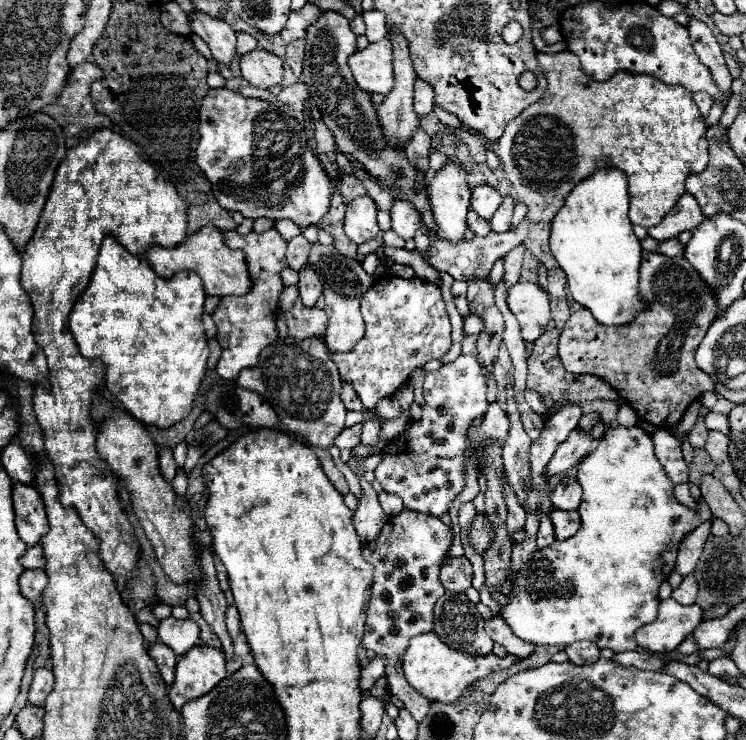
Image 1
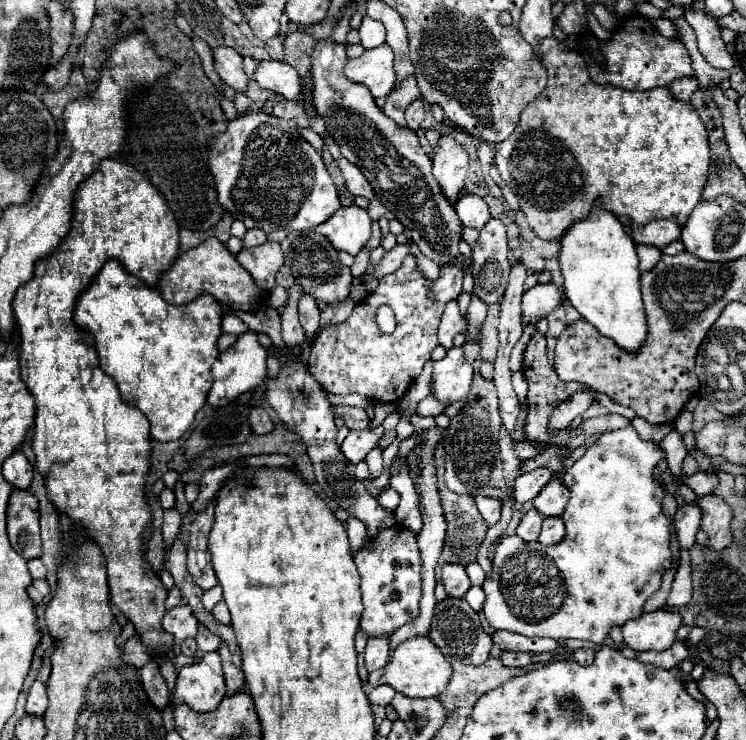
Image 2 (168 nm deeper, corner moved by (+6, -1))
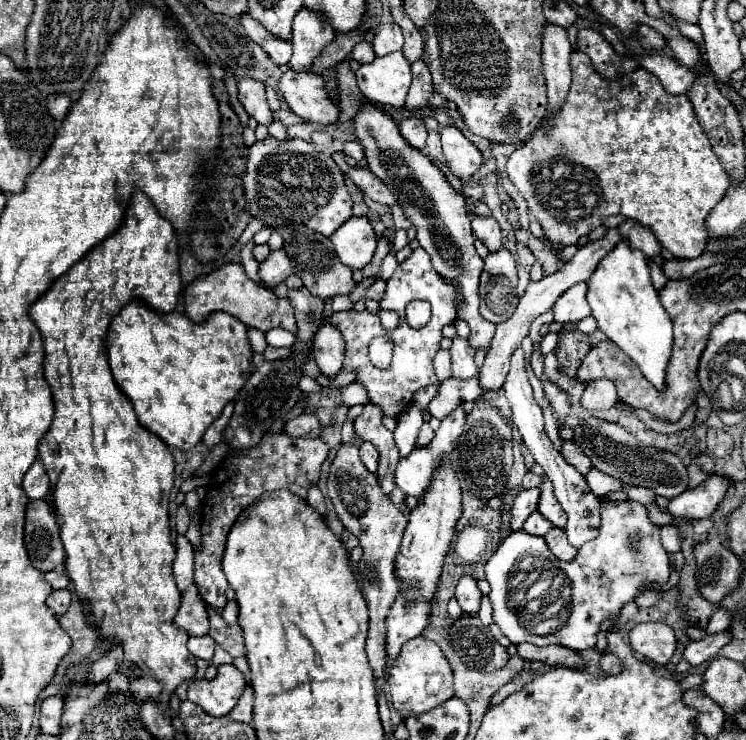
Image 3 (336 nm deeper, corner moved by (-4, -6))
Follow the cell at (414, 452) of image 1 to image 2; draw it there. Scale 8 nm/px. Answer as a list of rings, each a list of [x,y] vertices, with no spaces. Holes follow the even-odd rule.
[[[451,347],[447,355],[433,365],[433,395],[443,403],[465,403],[473,373],[473,367],[463,355],[463,347]]]

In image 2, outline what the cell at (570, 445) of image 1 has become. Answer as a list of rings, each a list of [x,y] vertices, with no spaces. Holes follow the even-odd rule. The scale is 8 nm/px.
[[[545,467],[529,471],[529,473],[521,473],[515,479],[515,501],[523,505],[523,503],[535,499],[535,495],[549,483],[551,477],[553,477],[553,473]]]

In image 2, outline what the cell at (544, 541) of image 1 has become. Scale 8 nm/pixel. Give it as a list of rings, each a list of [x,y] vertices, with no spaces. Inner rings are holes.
[[[529,509],[517,525],[517,535],[523,541],[537,541],[541,533],[541,523],[543,523],[543,515],[537,509]]]

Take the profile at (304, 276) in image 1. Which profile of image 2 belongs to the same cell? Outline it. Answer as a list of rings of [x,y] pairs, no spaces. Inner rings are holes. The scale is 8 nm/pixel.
[[[303,295],[299,301],[299,321],[305,329],[305,333],[309,333],[309,337],[315,339],[317,331],[319,331],[319,307],[317,301],[311,295]]]

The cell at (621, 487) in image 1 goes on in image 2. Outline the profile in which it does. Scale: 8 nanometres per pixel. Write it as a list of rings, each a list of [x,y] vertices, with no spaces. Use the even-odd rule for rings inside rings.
[[[627,425],[623,429],[611,431],[601,435],[601,439],[591,445],[585,455],[571,467],[565,471],[563,483],[567,485],[567,489],[571,491],[571,499],[567,501],[565,513],[563,513],[563,521],[567,521],[567,535],[561,543],[553,545],[553,547],[545,547],[539,541],[527,543],[521,541],[521,537],[517,535],[503,535],[497,543],[495,555],[491,559],[491,575],[485,579],[483,583],[483,591],[487,595],[485,601],[485,617],[489,621],[489,625],[493,629],[505,629],[505,631],[513,631],[513,633],[521,633],[525,637],[553,637],[553,639],[585,639],[585,641],[593,641],[593,643],[605,643],[605,637],[609,635],[609,629],[613,625],[625,625],[629,619],[637,619],[643,613],[643,603],[659,589],[661,585],[661,577],[663,573],[671,567],[671,549],[669,549],[669,519],[665,517],[665,513],[661,511],[661,499],[663,499],[663,489],[661,485],[653,479],[651,471],[653,467],[665,459],[665,451],[661,449],[659,443],[653,441],[643,441],[637,431],[633,429],[633,425]]]

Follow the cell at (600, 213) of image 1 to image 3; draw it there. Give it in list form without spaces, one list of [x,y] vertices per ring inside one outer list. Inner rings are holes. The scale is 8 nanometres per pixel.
[[[619,240],[607,256],[601,258],[593,276],[587,280],[587,302],[593,310],[599,330],[613,340],[643,372],[643,376],[663,388],[665,368],[673,346],[673,322],[663,310],[657,290],[651,284],[647,258],[633,250],[627,240]]]

